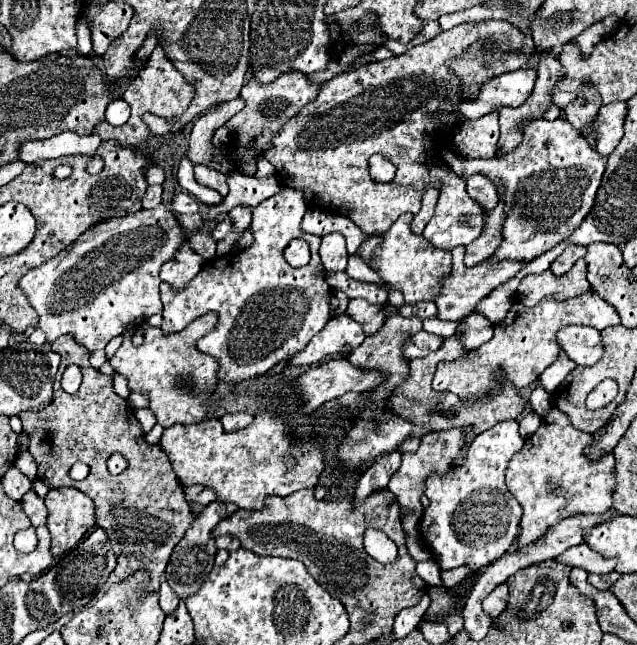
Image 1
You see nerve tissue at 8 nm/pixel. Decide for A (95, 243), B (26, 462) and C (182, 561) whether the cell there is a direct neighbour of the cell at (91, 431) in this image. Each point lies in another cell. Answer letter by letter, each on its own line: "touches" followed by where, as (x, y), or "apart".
A: touches (74, 339)
B: touches (34, 460)
C: touches (176, 544)

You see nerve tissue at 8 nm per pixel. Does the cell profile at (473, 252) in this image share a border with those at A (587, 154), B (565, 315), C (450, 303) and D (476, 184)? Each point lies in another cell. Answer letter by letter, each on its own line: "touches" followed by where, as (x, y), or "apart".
A: touches (501, 227)
B: apart
C: touches (474, 264)
D: touches (494, 207)

